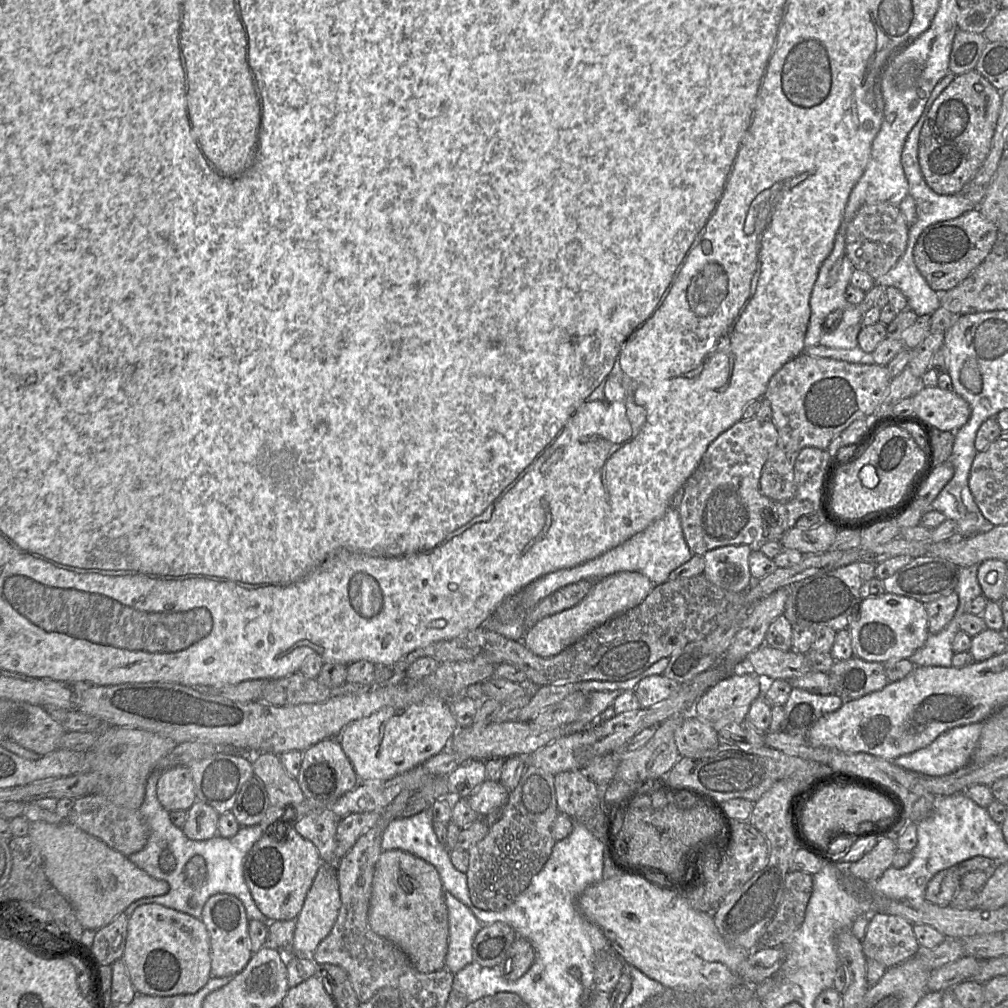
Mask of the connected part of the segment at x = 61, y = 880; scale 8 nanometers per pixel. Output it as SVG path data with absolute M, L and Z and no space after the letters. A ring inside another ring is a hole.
M68 820L60 824L30 822L27 835L42 854L48 880L71 904L84 929L99 930L134 901L162 895L168 890L166 882L157 881L135 865L129 857Z

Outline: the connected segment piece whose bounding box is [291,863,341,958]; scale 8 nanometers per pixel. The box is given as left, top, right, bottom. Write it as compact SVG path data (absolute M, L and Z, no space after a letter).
M323 863L307 892L303 907L296 919L296 928L291 943L294 956L313 958L320 942L330 933L341 907L337 865Z

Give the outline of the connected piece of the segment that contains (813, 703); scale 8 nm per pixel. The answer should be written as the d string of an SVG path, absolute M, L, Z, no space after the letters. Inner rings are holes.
M792 688L783 705L786 732L794 736L806 736L815 722L827 713L838 710L843 700L837 694L813 694L800 688Z

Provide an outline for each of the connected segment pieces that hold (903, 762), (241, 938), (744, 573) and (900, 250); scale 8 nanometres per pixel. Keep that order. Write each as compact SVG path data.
M983 722L954 727L925 748L900 756L894 764L928 776L944 776L965 767L983 728Z
M232 894L213 895L204 904L201 919L210 936L211 977L233 977L244 969L253 954L243 903Z
M747 544L727 545L707 551L703 556L703 575L713 584L731 592L746 590L753 578L749 568L752 547Z
M888 202L862 206L848 224L845 252L856 270L867 272L874 280L890 271L904 254L908 243L908 230L899 206Z

